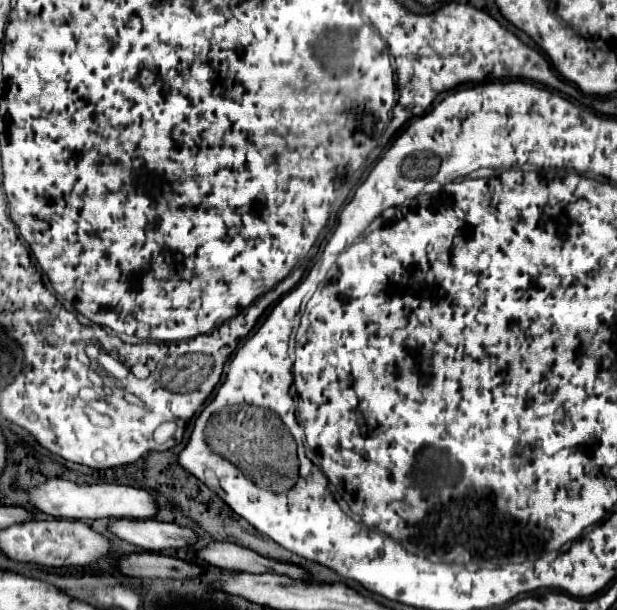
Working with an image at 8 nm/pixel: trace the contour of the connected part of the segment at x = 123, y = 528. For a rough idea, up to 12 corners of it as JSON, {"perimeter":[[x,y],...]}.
{"perimeter":[[113,519],[107,531],[145,551],[197,541],[191,529],[153,519]]}

